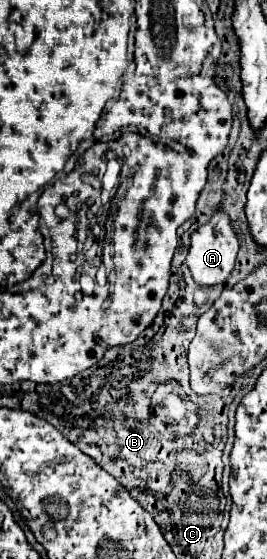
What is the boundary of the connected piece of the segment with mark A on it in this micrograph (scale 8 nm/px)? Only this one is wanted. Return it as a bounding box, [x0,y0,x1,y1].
[187,210,239,286]

